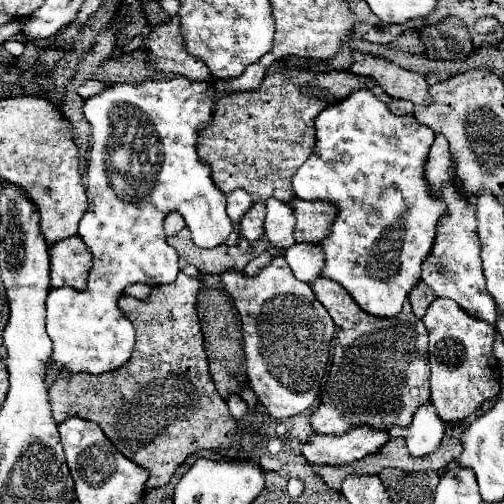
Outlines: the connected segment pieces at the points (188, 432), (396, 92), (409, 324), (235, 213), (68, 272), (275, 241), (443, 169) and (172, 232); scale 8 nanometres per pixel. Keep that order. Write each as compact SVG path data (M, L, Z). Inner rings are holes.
M178 274L172 284L154 286L152 294L146 300L132 296L122 296L118 304L126 318L132 320L136 328L136 346L132 358L118 370L106 372L102 376L58 376L50 386L50 406L54 420L60 424L66 418L78 416L82 420L96 422L110 442L138 466L150 470L150 480L146 490L164 486L174 476L176 468L186 462L188 456L200 450L218 450L230 448L236 434L236 420L230 416L226 402L216 392L208 370L208 358L204 350L204 338L200 330L200 318L196 312L196 298L202 286L202 274L186 276Z
M352 50L352 64L348 72L376 80L378 86L382 86L382 90L392 98L410 100L412 104L424 104L424 106L432 104L426 76L404 70L386 58Z
M318 278L312 282L316 298L322 302L322 306L328 310L336 324L334 340L330 342L330 350L326 356L326 370L322 378L322 388L318 396L318 404L310 414L310 426L320 434L342 434L344 430L350 430L354 426L370 424L374 428L390 430L392 426L410 424L410 416L414 414L414 408L418 404L424 404L430 400L430 366L428 366L428 336L422 320L418 320L410 308L410 302L406 300L402 312L394 320L378 320L370 314L366 314L354 298L334 280Z
M234 190L230 194L226 194L226 212L232 218L234 224L240 222L240 218L244 216L244 212L252 206L250 194L242 192L242 190Z
M70 236L66 240L58 240L50 244L50 286L72 286L76 290L86 288L88 270L92 268L90 250L82 244L78 236Z
M266 200L268 206L268 214L264 220L264 234L268 238L268 242L276 248L290 248L292 244L296 244L294 240L294 212L288 204L280 202L280 200Z
M438 134L432 144L426 162L426 180L434 190L440 192L440 198L448 204L448 214L446 218L442 218L442 224L438 224L438 236L434 248L426 258L426 264L422 266L422 280L436 292L436 296L456 300L472 316L478 316L488 324L494 324L496 304L486 290L486 280L482 272L480 244L476 232L476 208L458 192L458 188L450 178L450 150L448 150L448 140L442 134Z
M170 212L170 214L166 216L164 228L166 228L166 234L168 234L168 236L176 236L184 226L186 226L186 224L184 224L184 220L182 220L182 216L180 216L178 212Z

